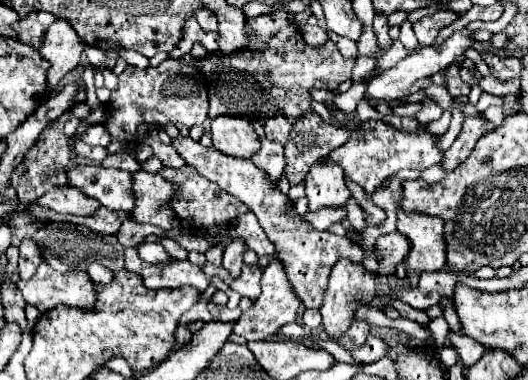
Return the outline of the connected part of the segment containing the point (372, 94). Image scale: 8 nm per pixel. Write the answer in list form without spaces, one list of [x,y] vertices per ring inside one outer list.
[[[463,29],[463,31],[455,31],[439,49],[435,47],[423,47],[421,51],[405,57],[403,61],[399,61],[393,69],[387,69],[383,75],[375,77],[373,81],[369,81],[367,85],[367,91],[363,95],[363,101],[367,101],[369,105],[377,105],[377,103],[383,103],[383,101],[397,101],[397,99],[405,99],[411,95],[411,85],[417,81],[417,79],[423,79],[423,77],[431,77],[435,75],[437,71],[449,67],[455,59],[459,59],[463,55],[465,49],[471,47],[471,39],[469,39],[469,29]]]

